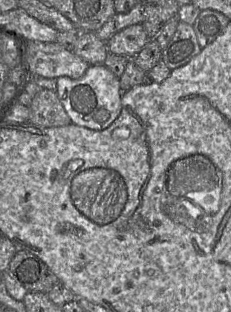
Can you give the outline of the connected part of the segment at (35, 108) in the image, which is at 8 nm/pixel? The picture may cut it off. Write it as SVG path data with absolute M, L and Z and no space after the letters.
M40 89L29 105L29 123L41 127L62 127L71 124L71 119L62 106L57 93Z

